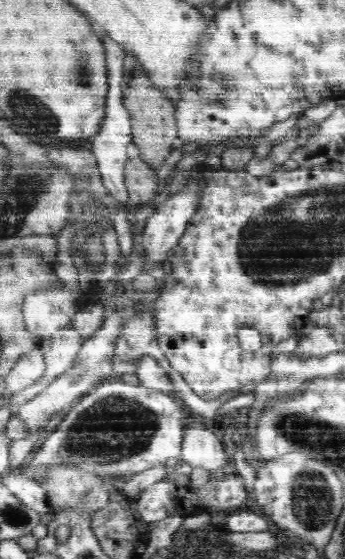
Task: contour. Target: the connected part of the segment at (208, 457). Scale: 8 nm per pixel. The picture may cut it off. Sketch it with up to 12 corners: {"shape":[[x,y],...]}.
{"shape":[[191,423],[183,437],[180,462],[217,473],[227,457],[217,430]]}

